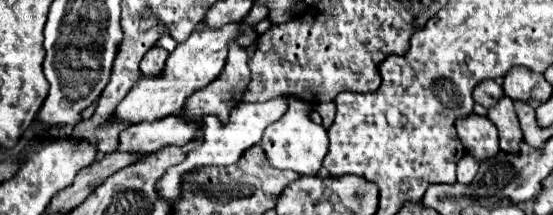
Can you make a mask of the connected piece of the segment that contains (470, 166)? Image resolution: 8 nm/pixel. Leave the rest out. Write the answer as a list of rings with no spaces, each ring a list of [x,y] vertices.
[[[464,155],[460,159],[460,163],[458,163],[458,181],[462,185],[468,185],[474,179],[476,171],[478,171],[478,161],[474,157],[470,157],[470,155]]]

